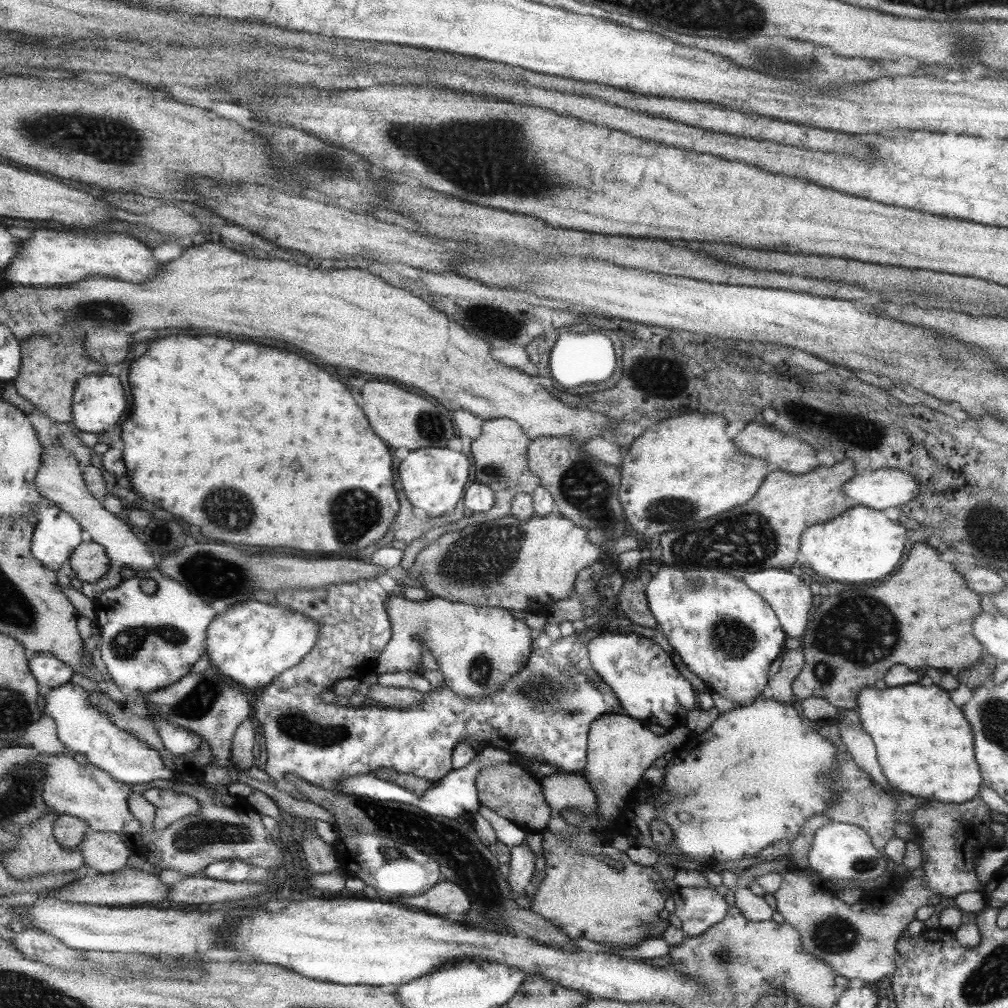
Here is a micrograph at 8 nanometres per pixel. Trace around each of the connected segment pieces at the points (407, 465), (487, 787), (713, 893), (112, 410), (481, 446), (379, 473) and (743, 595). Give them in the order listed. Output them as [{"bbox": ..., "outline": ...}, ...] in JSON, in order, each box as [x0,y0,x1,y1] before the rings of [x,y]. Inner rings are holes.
[{"bbox":[400,448,470,517],"outline":[[[424,448],[424,450],[414,450],[410,452],[410,456],[400,464],[400,480],[402,486],[406,490],[406,496],[413,506],[422,508],[429,517],[442,516],[448,513],[448,510],[454,510],[458,500],[464,496],[464,488],[468,484],[468,476],[470,476],[470,460],[460,454],[460,449],[456,452],[446,450],[446,448]]]},{"bbox":[475,762,551,832],"outline":[[[512,762],[484,766],[476,774],[475,787],[481,805],[512,821],[522,830],[541,832],[550,826],[551,807],[544,796],[542,784],[526,769],[513,765]]]},{"bbox":[674,887,730,937],"outline":[[[674,887],[674,914],[682,922],[685,937],[703,935],[704,931],[723,922],[730,912],[730,903],[716,888]]]},{"bbox":[75,372,128,432],"outline":[[[100,372],[100,374],[92,374],[92,376],[84,376],[79,382],[79,387],[75,393],[75,425],[83,432],[106,432],[112,426],[120,424],[124,420],[124,412],[128,410],[128,394],[120,382],[120,378],[116,378],[112,372]]]},{"bbox":[471,418,542,522],"outline":[[[500,418],[484,421],[481,436],[472,441],[471,451],[476,465],[476,481],[494,491],[494,504],[486,514],[482,514],[484,522],[496,520],[511,514],[512,502],[520,493],[533,494],[542,482],[538,475],[531,472],[528,461],[528,447],[531,438],[523,432],[522,426],[514,420]]]},{"bbox":[124,336,398,552],"outline":[[[168,336],[150,344],[150,350],[136,360],[132,372],[132,384],[136,394],[136,416],[124,424],[124,440],[128,446],[130,468],[136,472],[136,492],[142,494],[150,502],[162,502],[162,508],[174,512],[188,524],[196,524],[202,528],[202,534],[220,540],[220,542],[236,542],[248,546],[286,546],[298,548],[304,552],[336,552],[336,550],[360,550],[384,539],[390,531],[390,524],[395,520],[398,508],[398,496],[394,490],[394,474],[392,474],[392,456],[388,446],[372,432],[362,408],[354,402],[348,388],[334,380],[328,372],[320,370],[316,364],[306,358],[258,346],[250,342],[236,342],[216,336]],[[358,490],[358,496],[336,496],[336,494],[352,494]],[[222,530],[222,534],[220,534]]]},{"bbox":[644,565,784,706],"outline":[[[662,565],[644,586],[649,609],[688,670],[706,687],[739,706],[758,699],[769,684],[768,668],[784,650],[784,630],[774,609],[743,580],[722,572],[687,570]]]}]

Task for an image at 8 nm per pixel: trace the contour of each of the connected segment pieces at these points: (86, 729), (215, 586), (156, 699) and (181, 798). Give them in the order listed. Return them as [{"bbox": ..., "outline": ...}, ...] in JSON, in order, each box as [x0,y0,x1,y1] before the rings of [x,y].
[{"bbox":[44,683,175,785],"outline":[[[68,683],[54,688],[44,700],[46,716],[54,717],[58,721],[59,737],[67,746],[69,753],[85,754],[90,762],[103,768],[116,777],[120,782],[137,785],[152,780],[175,780],[175,772],[169,769],[163,757],[156,749],[152,749],[146,741],[140,740],[134,732],[120,728],[104,712],[104,708],[96,708],[92,704],[92,692],[82,686]]]},{"bbox":[158,544,426,604],"outline":[[[194,544],[194,546],[184,546],[173,552],[168,552],[160,561],[158,570],[164,576],[171,577],[172,580],[179,581],[180,584],[186,585],[193,593],[204,596],[204,600],[214,602],[214,600],[224,600],[228,604],[234,604],[236,600],[244,600],[252,598],[254,590],[266,590],[268,592],[278,593],[278,590],[286,589],[315,589],[328,585],[340,583],[353,583],[362,579],[376,579],[377,576],[387,574],[392,577],[396,584],[400,586],[422,587],[426,590],[424,582],[420,580],[416,572],[406,570],[400,565],[393,568],[382,568],[376,564],[362,562],[362,560],[340,558],[330,560],[306,560],[306,558],[294,558],[294,556],[248,556],[238,548],[232,546],[224,546],[224,544]]]},{"bbox":[144,666,252,767],"outline":[[[211,666],[201,674],[190,673],[178,683],[162,688],[146,696],[144,701],[152,712],[158,712],[161,717],[172,724],[190,729],[208,742],[213,752],[213,765],[228,767],[230,746],[233,746],[234,732],[240,722],[252,717],[252,706],[244,692],[234,686],[234,681],[223,676],[216,667]]]},{"bbox":[142,788,200,833],"outline":[[[152,788],[145,790],[142,796],[155,806],[154,829],[159,833],[172,822],[200,810],[196,798],[172,789]]]}]

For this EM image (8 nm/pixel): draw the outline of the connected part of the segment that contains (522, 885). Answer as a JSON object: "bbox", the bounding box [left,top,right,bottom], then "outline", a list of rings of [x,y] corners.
{"bbox":[506,844,536,900],"outline":[[[520,844],[510,848],[510,876],[506,880],[511,887],[511,896],[513,900],[518,896],[525,894],[526,886],[531,882],[532,875],[536,873],[534,859],[535,853],[528,844]]]}

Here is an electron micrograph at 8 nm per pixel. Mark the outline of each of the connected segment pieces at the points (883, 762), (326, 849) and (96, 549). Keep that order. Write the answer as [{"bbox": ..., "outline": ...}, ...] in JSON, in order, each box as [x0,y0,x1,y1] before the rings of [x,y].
[{"bbox":[858,684,982,804],"outline":[[[918,684],[888,690],[864,687],[858,704],[860,723],[876,742],[878,762],[890,786],[944,804],[967,803],[978,794],[982,776],[974,760],[974,736],[948,692],[938,686]]]},{"bbox":[301,826,340,874],"outline":[[[312,826],[304,830],[301,845],[302,852],[308,858],[311,872],[327,874],[340,866],[339,857],[333,845],[324,842]]]},{"bbox":[71,541,112,583],"outline":[[[91,541],[76,548],[71,565],[81,581],[91,583],[100,582],[112,570],[112,561],[107,547]]]}]

